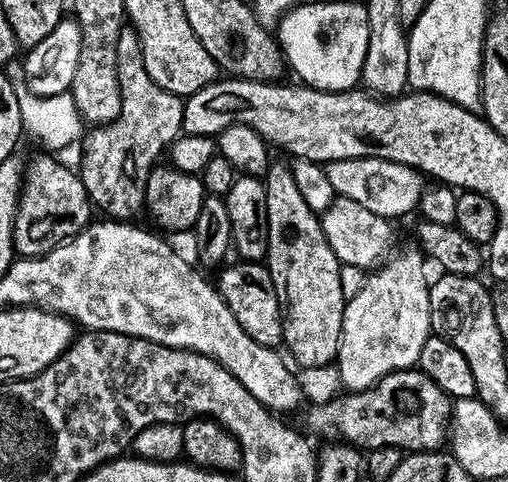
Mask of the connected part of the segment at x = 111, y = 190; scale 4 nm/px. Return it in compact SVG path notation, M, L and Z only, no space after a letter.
M123 26L120 30L120 42L116 42L116 74L120 82L120 114L112 122L94 126L81 137L82 168L80 175L84 182L84 190L88 190L90 203L99 213L109 219L123 222L133 221L134 216L143 215L146 207L146 183L150 169L159 163L158 155L165 153L170 145L178 139L182 132L183 97L172 94L156 82L148 74L144 66L144 54L140 46L140 38L133 27Z

